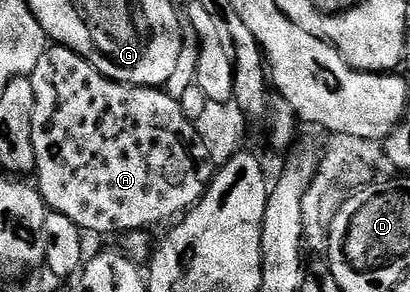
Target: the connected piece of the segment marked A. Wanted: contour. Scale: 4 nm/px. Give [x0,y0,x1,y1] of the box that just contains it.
[29,45,215,235]

